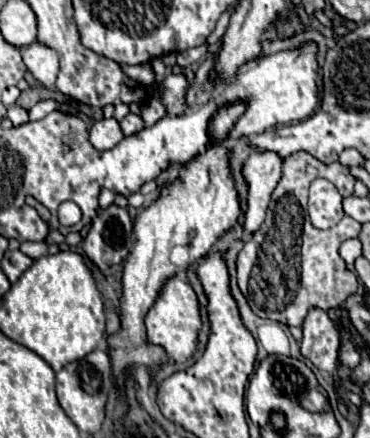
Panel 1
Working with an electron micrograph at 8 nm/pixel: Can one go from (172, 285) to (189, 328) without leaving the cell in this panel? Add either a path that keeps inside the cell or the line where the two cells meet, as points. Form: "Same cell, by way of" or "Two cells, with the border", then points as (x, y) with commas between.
Same cell, by way of (178, 319)

